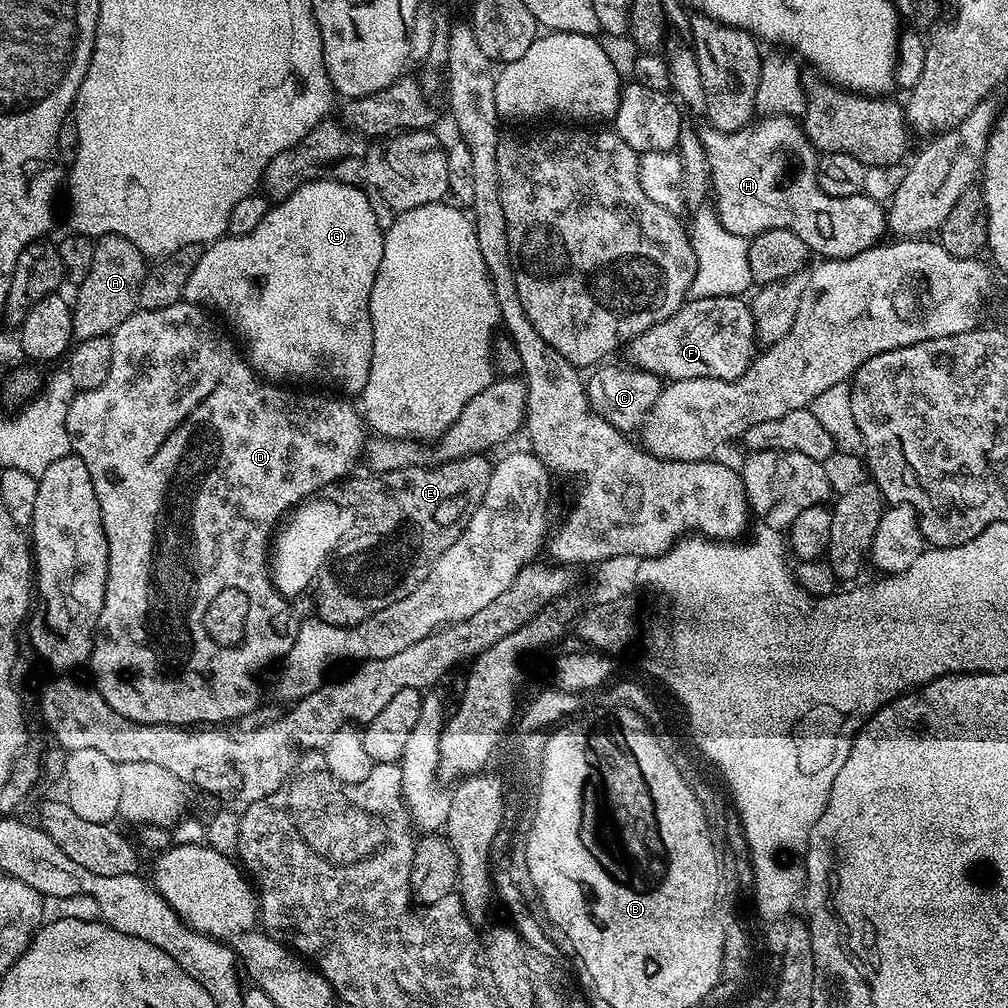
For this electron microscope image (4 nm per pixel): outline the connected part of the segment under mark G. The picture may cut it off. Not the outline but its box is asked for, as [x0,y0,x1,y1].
[184,180,385,398]

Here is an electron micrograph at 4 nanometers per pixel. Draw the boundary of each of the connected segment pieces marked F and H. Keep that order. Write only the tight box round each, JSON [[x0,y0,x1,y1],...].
[[627,296,758,381],[700,114,889,260]]

